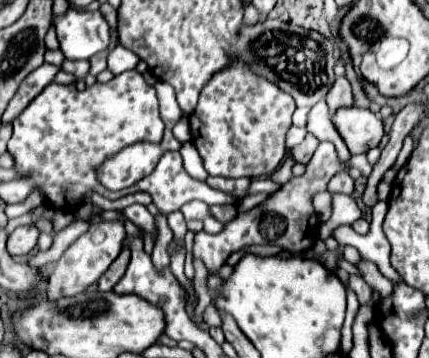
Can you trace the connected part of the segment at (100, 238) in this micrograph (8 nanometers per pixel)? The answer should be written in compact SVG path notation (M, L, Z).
M123 215L119 219L115 219L115 221L91 223L89 231L83 233L73 245L69 245L69 249L55 263L55 267L53 267L53 271L51 271L51 275L47 279L47 297L49 299L59 299L59 297L83 293L117 259L125 237L127 235L125 235L125 225L123 225Z

